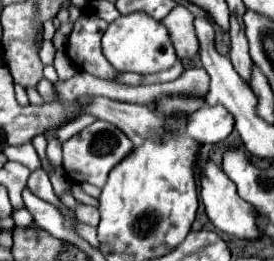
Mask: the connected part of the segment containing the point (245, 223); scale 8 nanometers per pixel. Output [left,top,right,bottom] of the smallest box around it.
[201,161,257,239]

